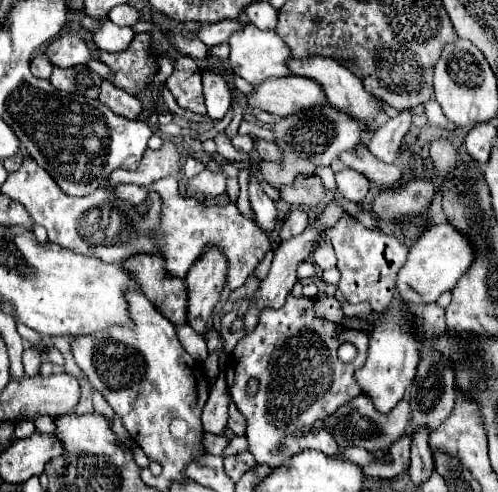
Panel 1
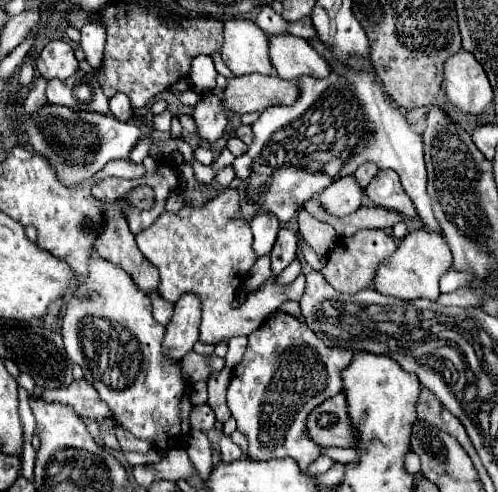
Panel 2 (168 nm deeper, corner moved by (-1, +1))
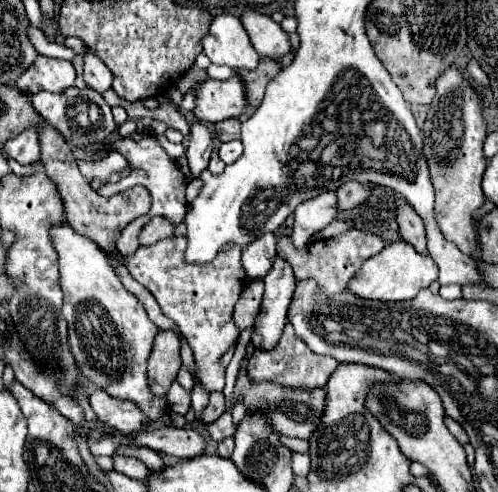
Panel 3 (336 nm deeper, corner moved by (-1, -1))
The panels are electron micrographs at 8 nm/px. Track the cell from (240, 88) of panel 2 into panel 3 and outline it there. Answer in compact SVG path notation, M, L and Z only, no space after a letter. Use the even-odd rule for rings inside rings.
M238 76L228 80L208 78L196 88L194 116L200 122L222 122L226 118L238 118L246 108L244 84Z

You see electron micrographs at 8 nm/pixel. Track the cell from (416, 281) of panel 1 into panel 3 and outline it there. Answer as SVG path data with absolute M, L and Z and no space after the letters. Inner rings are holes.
M398 240L398 242L388 244L376 256L368 258L368 262L358 270L358 274L354 274L354 278L346 290L350 290L354 296L366 298L366 300L398 302L398 300L414 298L422 288L428 288L430 282L434 282L436 278L438 278L436 262L430 256L418 254L414 250L414 246L410 246L408 242Z

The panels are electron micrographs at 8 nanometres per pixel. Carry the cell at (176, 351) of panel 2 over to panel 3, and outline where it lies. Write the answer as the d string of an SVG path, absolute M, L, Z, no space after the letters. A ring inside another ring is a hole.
M160 330L154 338L152 354L148 358L148 382L150 390L158 396L166 396L180 368L180 338L174 332Z

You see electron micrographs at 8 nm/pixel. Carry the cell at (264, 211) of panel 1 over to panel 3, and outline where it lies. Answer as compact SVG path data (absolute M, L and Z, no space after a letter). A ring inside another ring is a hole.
M264 234L242 250L242 266L248 280L262 280L276 256L276 234Z

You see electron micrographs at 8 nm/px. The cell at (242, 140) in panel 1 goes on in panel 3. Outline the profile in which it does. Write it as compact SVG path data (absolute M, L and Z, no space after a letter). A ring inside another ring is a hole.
M240 140L226 142L226 144L220 146L218 154L220 154L220 158L222 158L224 164L232 164L232 162L236 162L236 160L240 158L240 154L242 154L242 142L240 142Z

